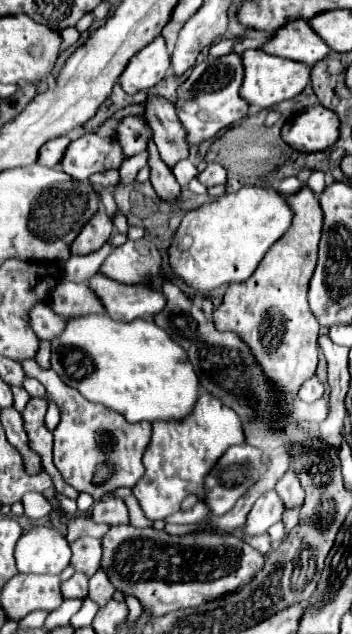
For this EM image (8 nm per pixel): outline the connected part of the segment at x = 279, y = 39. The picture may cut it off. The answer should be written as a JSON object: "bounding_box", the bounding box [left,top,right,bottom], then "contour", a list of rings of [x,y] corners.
{"bounding_box":[262,19,334,67],"contour":[[[298,19],[298,21],[284,25],[272,37],[272,41],[268,41],[262,49],[270,55],[276,55],[276,57],[306,63],[308,67],[316,65],[316,61],[322,61],[324,57],[334,53],[326,45],[326,41],[320,39],[316,35],[316,31],[310,27],[310,23],[304,19]]]}

